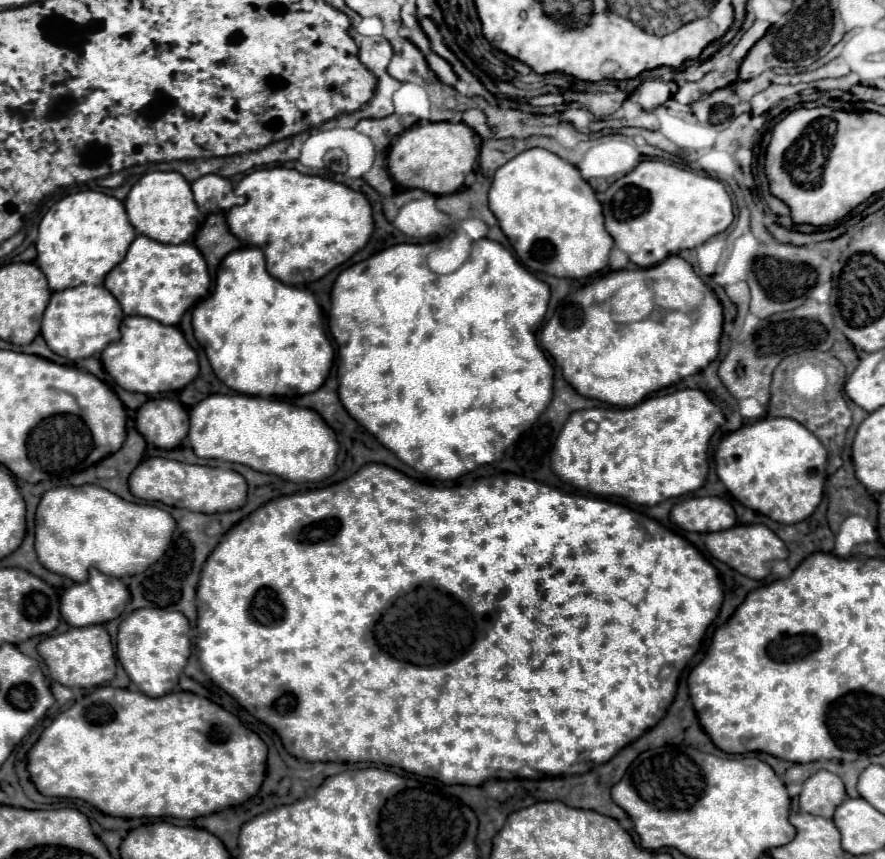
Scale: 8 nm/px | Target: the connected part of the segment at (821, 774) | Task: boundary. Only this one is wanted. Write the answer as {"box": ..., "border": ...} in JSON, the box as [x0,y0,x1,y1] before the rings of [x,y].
{"box":[800,771,846,819],"border":[[[818,771],[812,775],[800,793],[800,809],[812,815],[832,819],[838,803],[846,799],[844,783],[830,771]]]}

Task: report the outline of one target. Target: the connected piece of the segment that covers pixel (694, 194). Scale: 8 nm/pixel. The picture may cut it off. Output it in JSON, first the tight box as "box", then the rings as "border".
{"box":[602,161,734,267],"border":[[[642,161],[634,171],[620,177],[606,189],[602,207],[606,217],[606,231],[612,235],[616,247],[626,251],[630,261],[638,267],[652,267],[682,249],[694,249],[710,237],[726,231],[734,221],[732,199],[718,179],[668,165],[664,161]]]}

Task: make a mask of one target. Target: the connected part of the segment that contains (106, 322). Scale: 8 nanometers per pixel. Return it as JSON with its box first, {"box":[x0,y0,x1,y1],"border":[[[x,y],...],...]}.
{"box":[42,285,124,361],"border":[[[78,285],[52,293],[42,317],[42,337],[56,355],[66,357],[68,361],[78,361],[102,353],[108,343],[118,339],[122,319],[124,313],[120,303],[114,295],[110,295],[110,291],[106,291],[104,285]]]}

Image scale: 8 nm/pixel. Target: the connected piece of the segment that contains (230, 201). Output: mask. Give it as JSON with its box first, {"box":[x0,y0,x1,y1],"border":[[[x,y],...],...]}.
{"box":[192,175,244,215],"border":[[[204,175],[196,179],[192,183],[192,193],[198,203],[198,209],[204,215],[226,213],[228,209],[244,203],[244,199],[234,193],[232,183],[220,175]]]}

